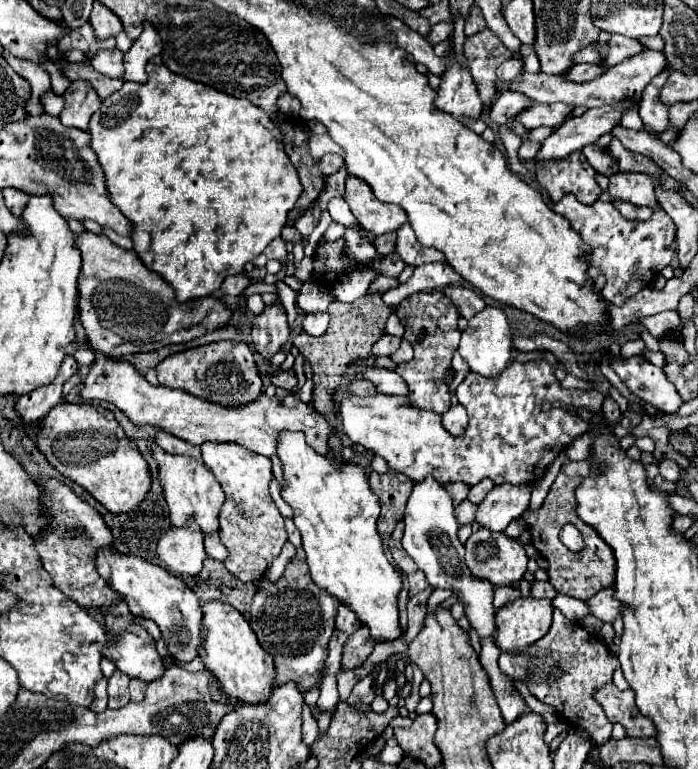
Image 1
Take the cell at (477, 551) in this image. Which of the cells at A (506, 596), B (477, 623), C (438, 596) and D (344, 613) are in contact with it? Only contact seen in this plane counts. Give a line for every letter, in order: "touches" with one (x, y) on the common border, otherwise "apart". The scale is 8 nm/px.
A: touches (504, 585)
B: touches (471, 572)
C: apart
D: apart

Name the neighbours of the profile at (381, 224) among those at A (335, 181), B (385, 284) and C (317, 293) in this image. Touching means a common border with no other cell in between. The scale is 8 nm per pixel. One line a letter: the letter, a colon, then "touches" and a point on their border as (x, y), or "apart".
A: touches (344, 185)
B: apart
C: apart

